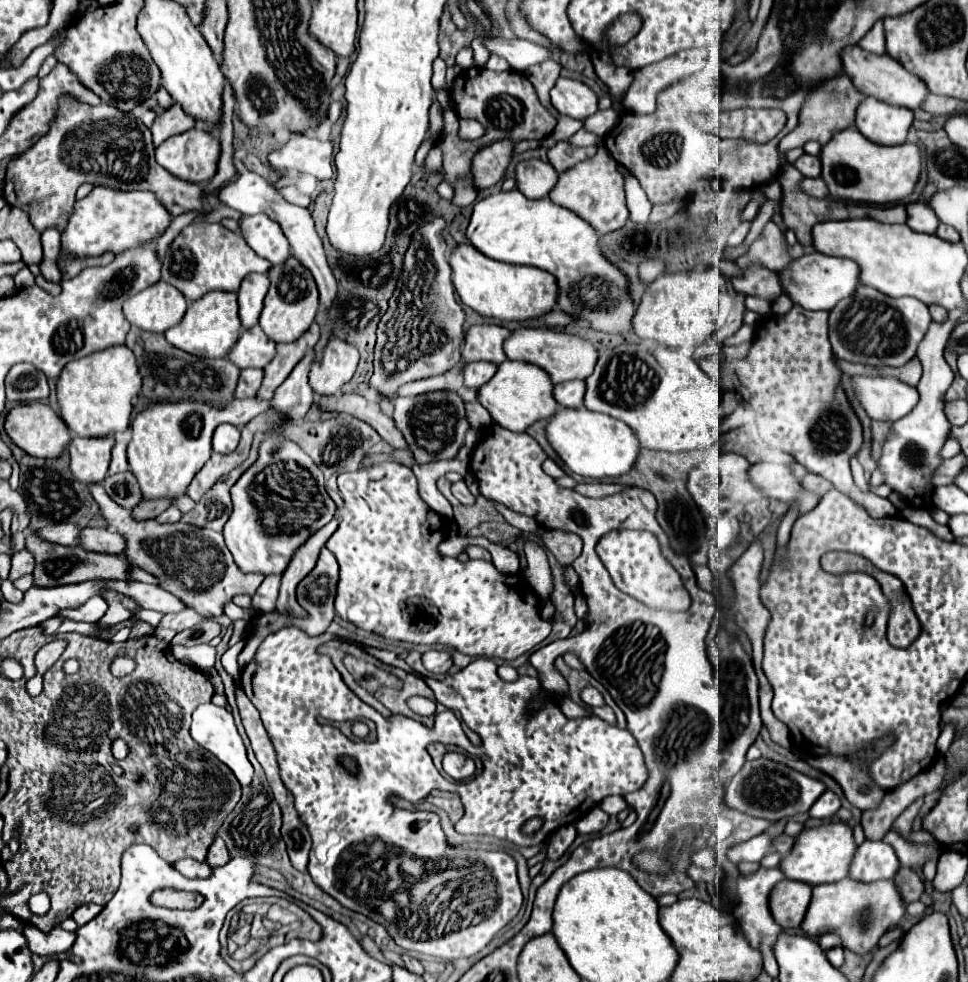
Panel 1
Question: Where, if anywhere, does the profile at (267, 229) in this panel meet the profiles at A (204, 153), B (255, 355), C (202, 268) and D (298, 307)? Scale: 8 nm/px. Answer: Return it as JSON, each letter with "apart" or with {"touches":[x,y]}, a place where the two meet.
{"A":"apart","B":"apart","C":{"touches":[252,248]},"D":{"touches":[281,264]}}

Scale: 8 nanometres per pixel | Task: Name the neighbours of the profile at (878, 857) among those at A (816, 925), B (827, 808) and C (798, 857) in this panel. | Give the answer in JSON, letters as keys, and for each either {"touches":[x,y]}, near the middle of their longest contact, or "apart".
{"A":{"touches":[870,882]},"B":"apart","C":{"touches":[852,861]}}

